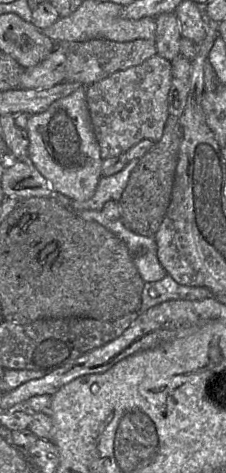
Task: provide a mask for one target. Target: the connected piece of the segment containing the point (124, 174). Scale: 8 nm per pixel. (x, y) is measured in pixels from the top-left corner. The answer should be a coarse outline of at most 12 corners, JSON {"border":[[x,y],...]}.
{"border":[[139,159],[111,176],[102,176],[95,194],[74,201],[53,193],[73,211],[101,211],[106,202],[120,200]]}

